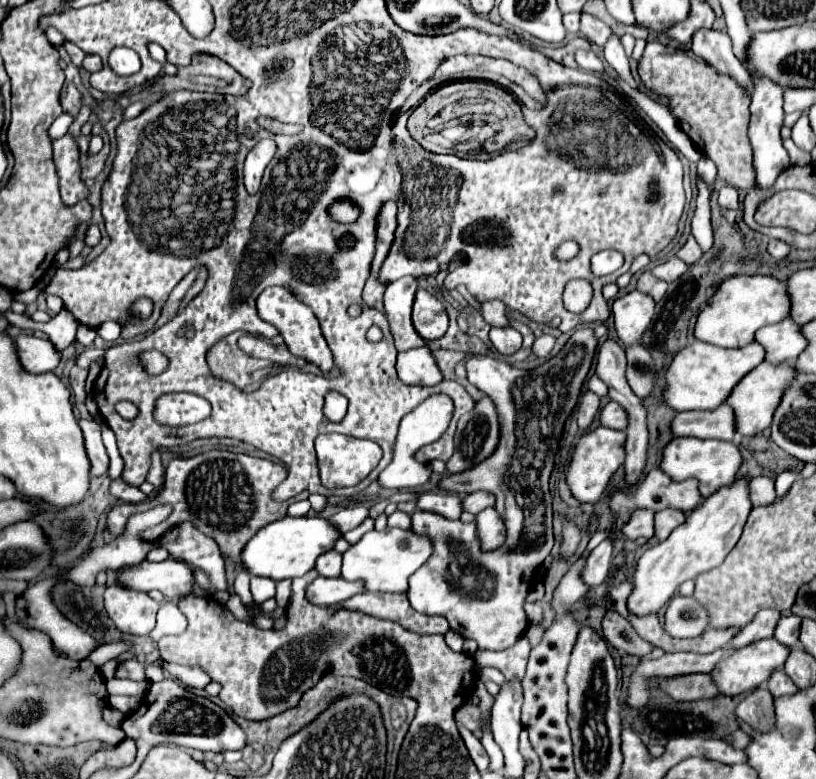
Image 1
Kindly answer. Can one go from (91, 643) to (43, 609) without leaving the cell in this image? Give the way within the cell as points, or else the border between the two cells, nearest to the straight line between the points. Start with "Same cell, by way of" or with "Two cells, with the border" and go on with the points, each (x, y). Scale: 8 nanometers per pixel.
Same cell, by way of (62, 635)

